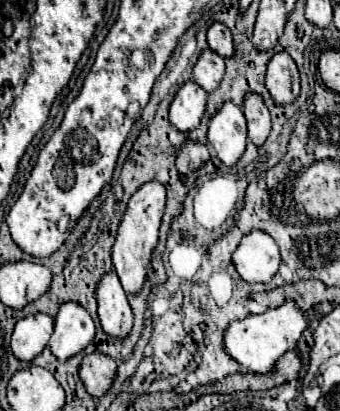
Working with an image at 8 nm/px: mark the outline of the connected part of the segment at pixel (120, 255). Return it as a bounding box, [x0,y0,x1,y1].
[113,181,167,295]

